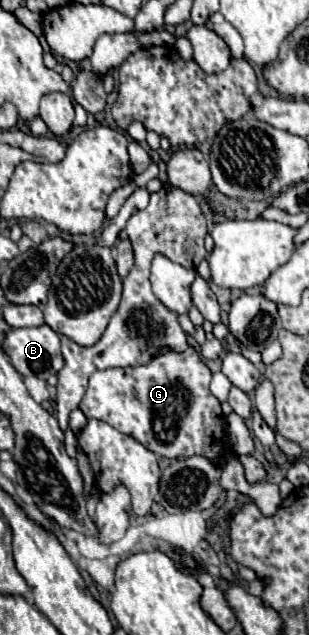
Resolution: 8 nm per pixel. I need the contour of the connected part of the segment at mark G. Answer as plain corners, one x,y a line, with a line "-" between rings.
162,346
148,364
108,368
92,374
78,408
86,418
104,420
116,426
116,430
132,434
158,456
178,458
200,454
210,460
220,460
232,454
232,450
228,446
220,402
208,388
210,376
210,368
192,346
184,352

